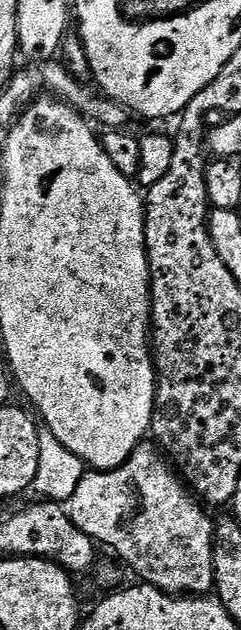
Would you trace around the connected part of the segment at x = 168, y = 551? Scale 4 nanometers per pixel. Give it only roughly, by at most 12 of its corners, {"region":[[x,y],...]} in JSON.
{"region":[[166,459],[126,464],[138,496],[114,523],[78,488],[67,516],[144,584],[214,589],[215,529]]}

